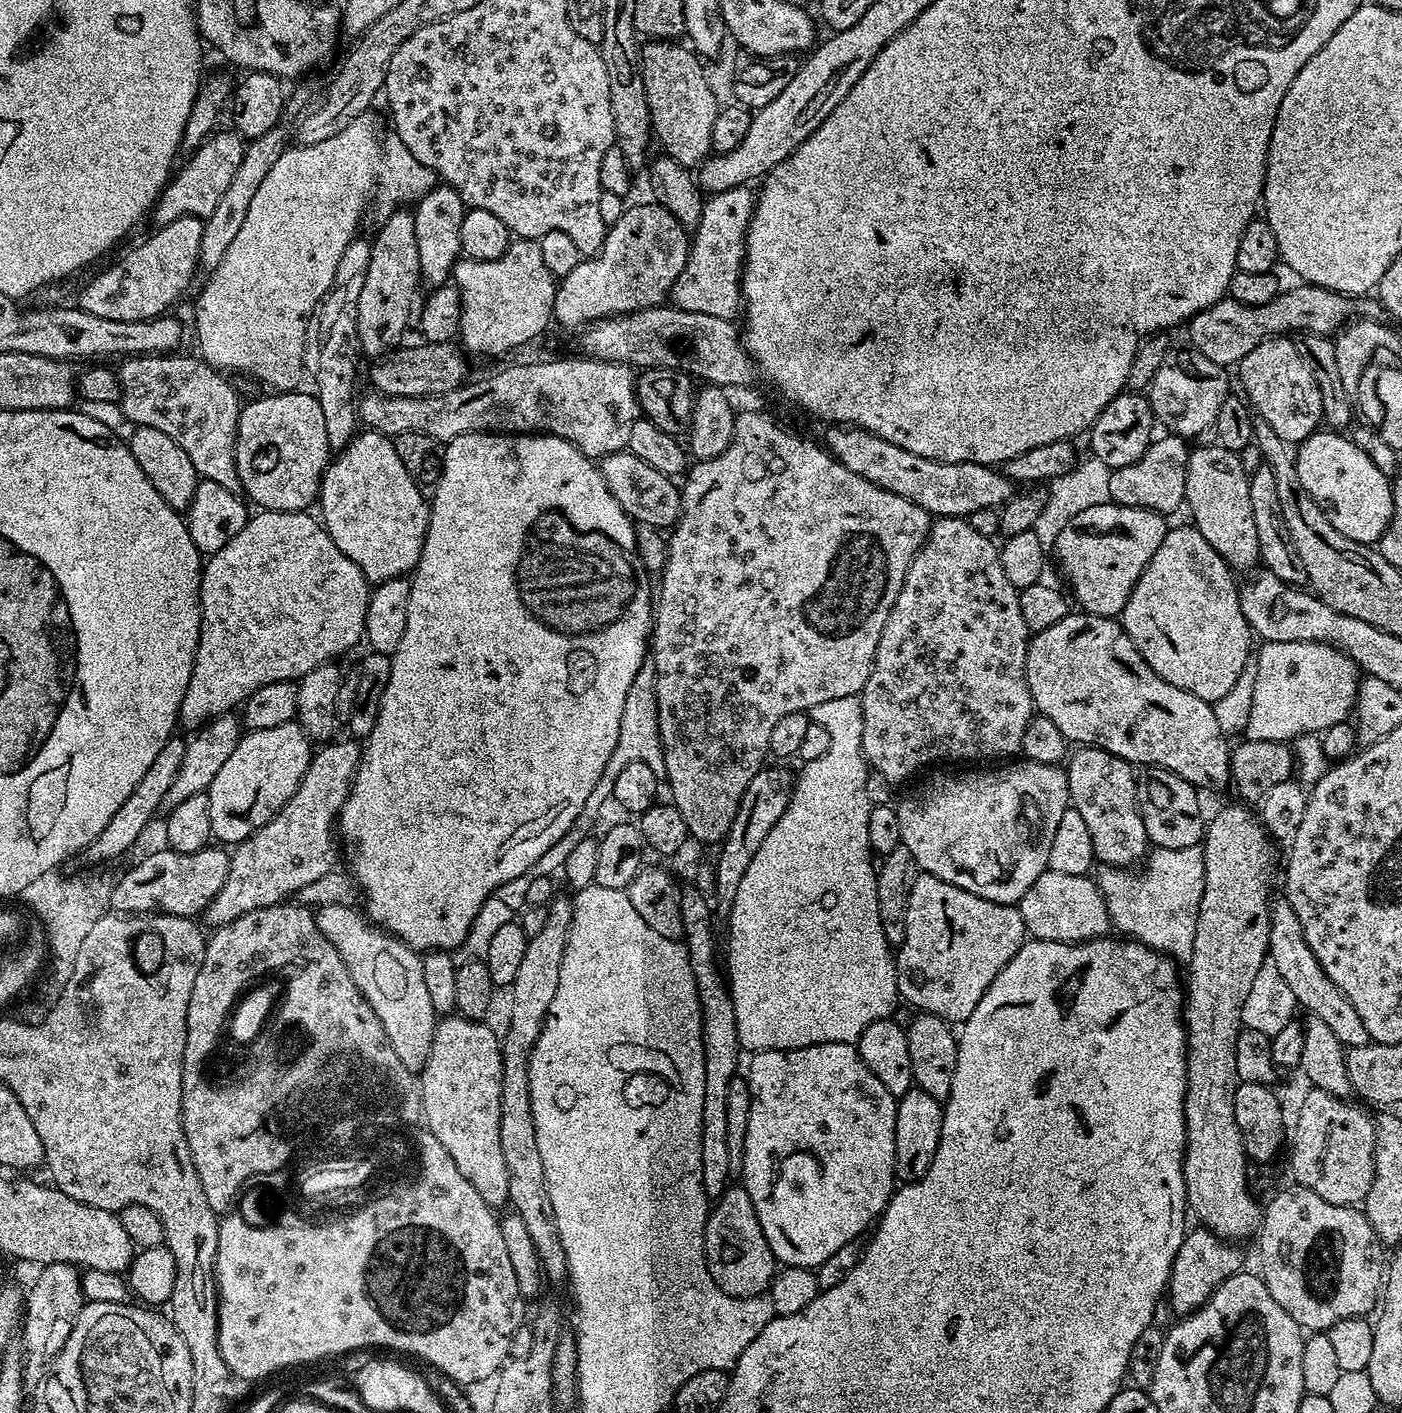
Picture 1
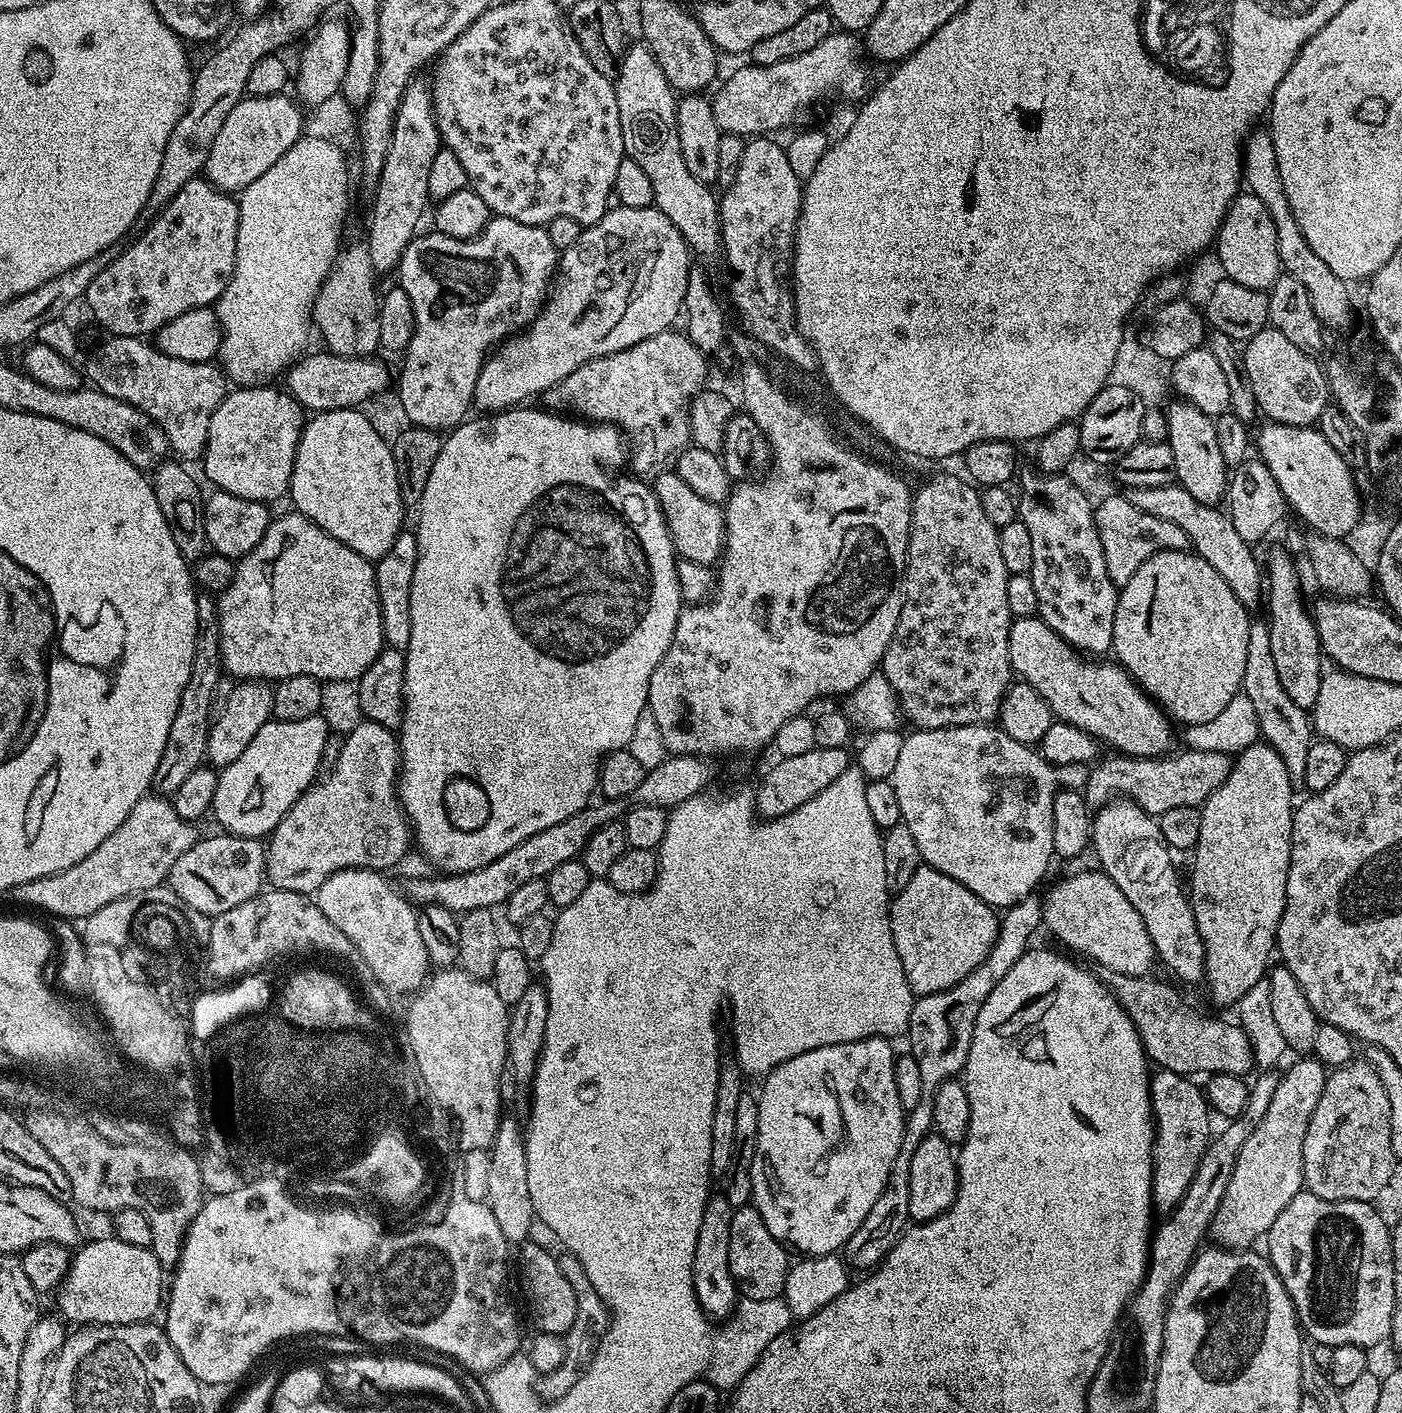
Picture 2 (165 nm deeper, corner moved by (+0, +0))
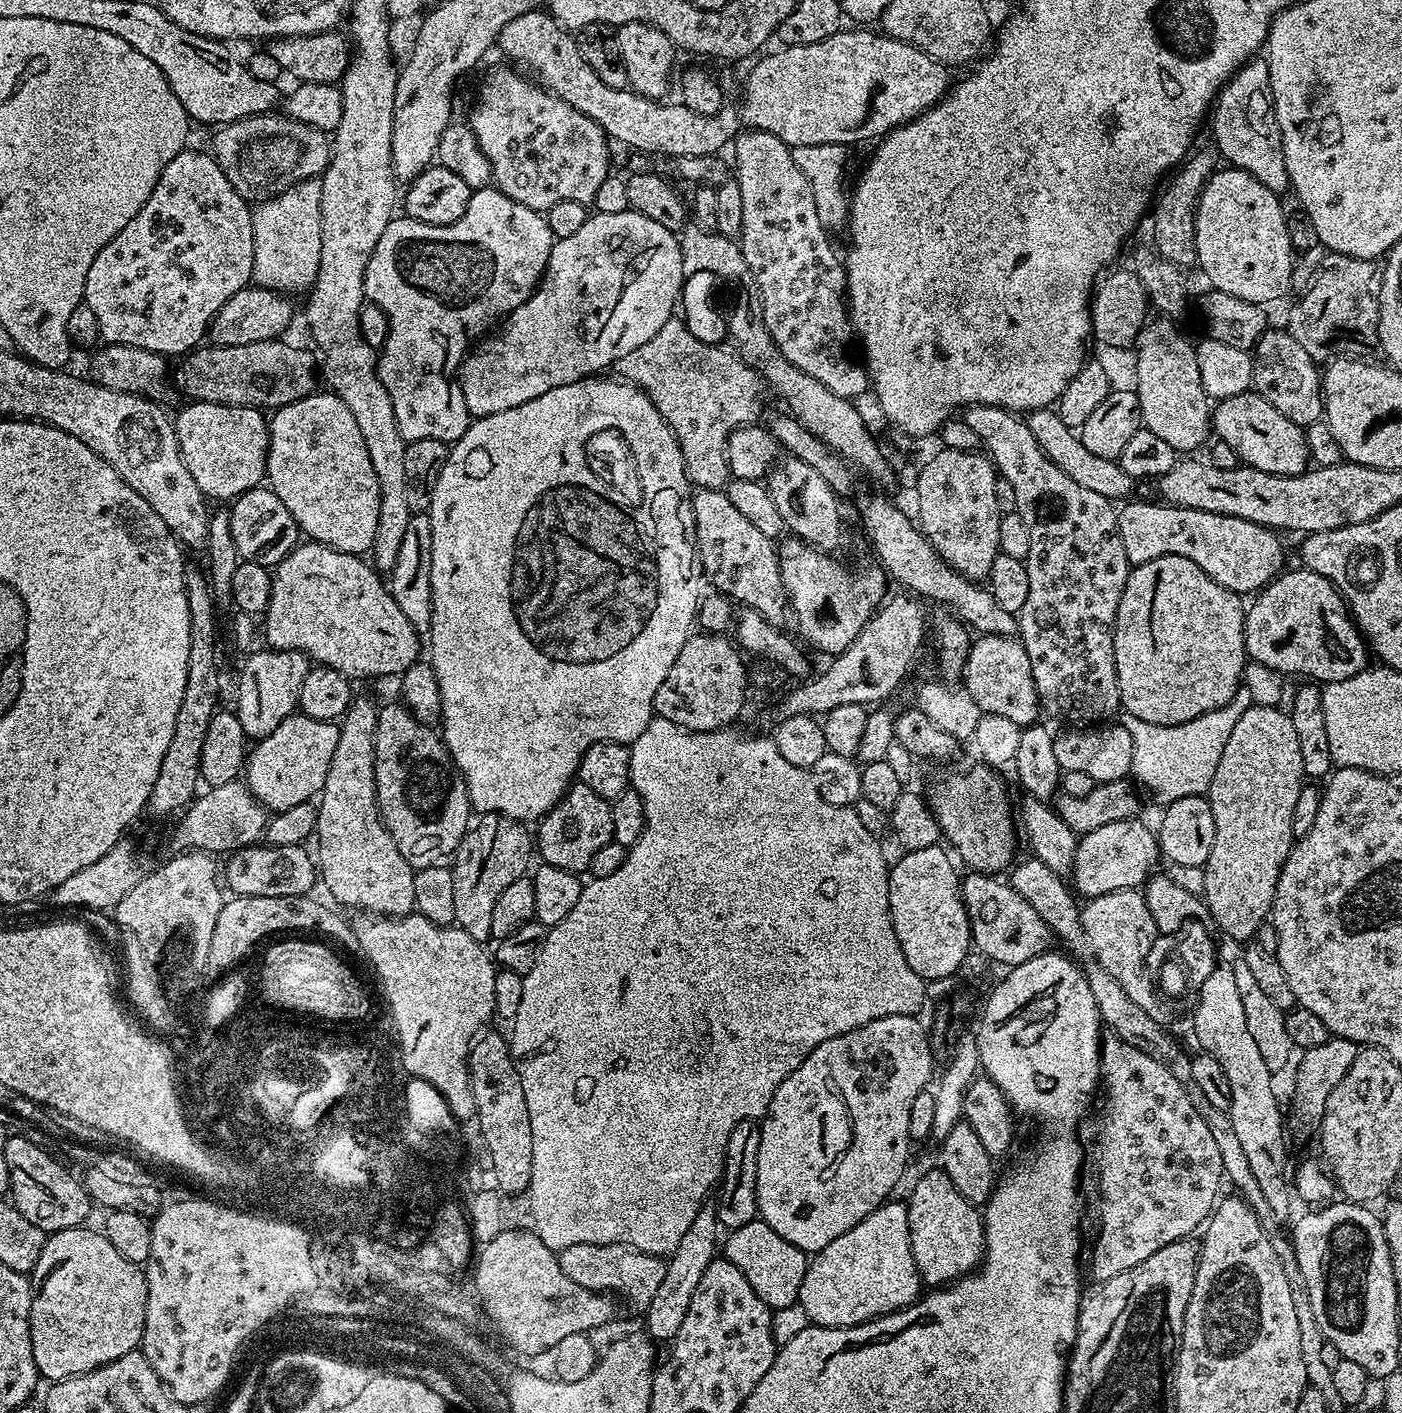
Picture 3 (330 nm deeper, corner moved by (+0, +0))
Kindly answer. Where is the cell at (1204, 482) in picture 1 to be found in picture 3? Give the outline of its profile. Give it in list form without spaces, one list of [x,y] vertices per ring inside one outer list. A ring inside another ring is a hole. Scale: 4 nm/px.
[[[1156,318],[1141,332],[1135,349],[1134,391],[1140,403],[1143,427],[1148,428],[1150,434],[1158,434],[1177,454],[1192,454],[1195,448],[1203,449],[1209,443],[1210,401],[1206,390],[1202,390],[1193,341],[1188,341],[1176,328],[1179,327],[1173,321]]]

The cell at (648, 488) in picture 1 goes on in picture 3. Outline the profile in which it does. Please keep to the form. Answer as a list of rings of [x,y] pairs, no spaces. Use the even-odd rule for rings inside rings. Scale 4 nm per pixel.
[[[701,488],[692,496],[692,517],[696,523],[696,555],[700,557],[700,567],[705,581],[713,584],[717,593],[723,594],[729,601],[739,603],[745,608],[753,608],[769,621],[780,626],[786,620],[786,593],[780,578],[780,561],[778,548],[762,530],[757,530],[741,514],[734,502],[730,502],[727,491],[718,488]]]

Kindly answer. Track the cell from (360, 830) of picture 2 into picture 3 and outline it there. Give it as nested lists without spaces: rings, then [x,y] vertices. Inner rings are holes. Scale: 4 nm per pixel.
[[[385,703],[379,709],[376,721],[374,774],[380,817],[384,819],[386,830],[394,838],[402,858],[406,858],[413,869],[419,870],[451,857],[468,832],[474,809],[468,797],[466,782],[456,769],[456,763],[452,761],[452,755],[448,753],[448,747],[438,735],[437,729],[414,719],[403,703]]]

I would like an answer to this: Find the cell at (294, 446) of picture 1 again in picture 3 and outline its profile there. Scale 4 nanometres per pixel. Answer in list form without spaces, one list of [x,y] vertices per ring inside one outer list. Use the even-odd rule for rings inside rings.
[[[188,402],[185,405],[185,408],[174,416],[176,437],[180,453],[186,462],[186,470],[190,470],[190,478],[198,482],[198,490],[204,493],[209,501],[231,502],[246,490],[257,487],[268,471],[268,420],[265,413],[258,408],[210,402]]]

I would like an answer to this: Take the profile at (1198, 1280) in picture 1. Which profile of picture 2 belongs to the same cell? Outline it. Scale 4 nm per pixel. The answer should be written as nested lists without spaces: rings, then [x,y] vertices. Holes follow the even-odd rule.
[[[1296,1058],[1296,1061],[1293,1062],[1292,1065],[1289,1066],[1288,1069],[1283,1069],[1280,1081],[1278,1082],[1278,1090],[1274,1090],[1274,1099],[1270,1101],[1270,1107],[1267,1108],[1266,1114],[1262,1117],[1262,1122],[1258,1122],[1258,1126],[1254,1126],[1254,1134],[1250,1134],[1250,1138],[1246,1138],[1246,1143],[1242,1146],[1242,1150],[1238,1150],[1238,1158],[1234,1162],[1234,1174],[1230,1178],[1230,1186],[1226,1186],[1226,1194],[1222,1194],[1222,1202],[1218,1202],[1218,1210],[1214,1214],[1214,1218],[1212,1219],[1212,1227],[1210,1229],[1210,1236],[1217,1245],[1223,1246],[1225,1248],[1235,1248],[1237,1250],[1248,1250],[1253,1247],[1252,1244],[1255,1242],[1256,1239],[1267,1237],[1268,1231],[1274,1226],[1274,1221],[1278,1219],[1278,1214],[1282,1214],[1282,1210],[1286,1210],[1286,1206],[1290,1206],[1290,1202],[1294,1197],[1297,1196],[1298,1193],[1302,1191],[1304,1188],[1304,1167],[1302,1166],[1302,1142],[1306,1142],[1306,1130],[1310,1126],[1310,1118],[1314,1114],[1314,1106],[1318,1106],[1318,1098],[1322,1098],[1322,1090],[1326,1086],[1326,1078],[1328,1077],[1328,1072],[1326,1071],[1325,1065],[1321,1064],[1319,1060],[1315,1058]]]

